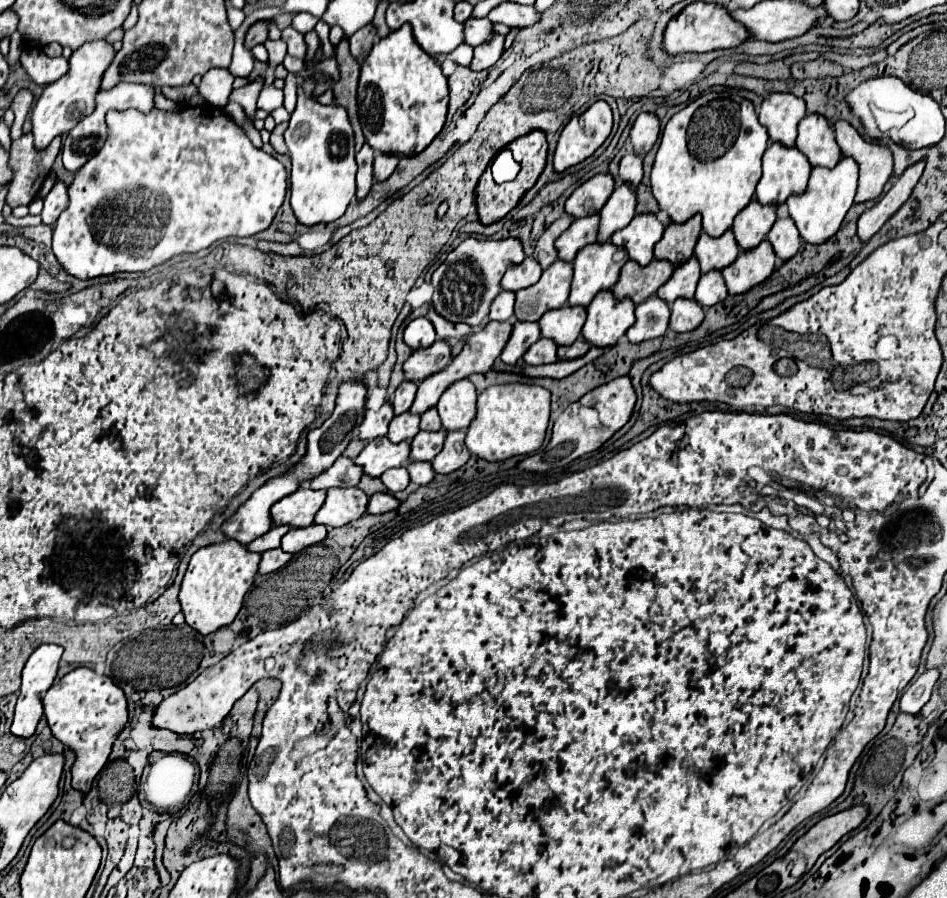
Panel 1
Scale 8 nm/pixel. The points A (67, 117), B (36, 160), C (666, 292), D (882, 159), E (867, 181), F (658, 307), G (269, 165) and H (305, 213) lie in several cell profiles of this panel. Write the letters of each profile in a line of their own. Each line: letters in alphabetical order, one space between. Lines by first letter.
A
B
C
D E
F
G
H

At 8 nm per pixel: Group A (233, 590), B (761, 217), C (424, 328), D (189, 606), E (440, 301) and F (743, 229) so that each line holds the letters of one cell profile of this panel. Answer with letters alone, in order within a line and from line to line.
A D
B F
C
E

